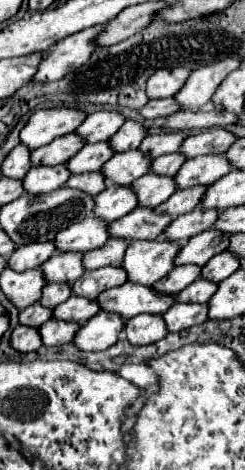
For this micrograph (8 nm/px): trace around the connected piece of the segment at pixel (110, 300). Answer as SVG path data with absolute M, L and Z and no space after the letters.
M125 282L117 288L105 290L97 298L101 310L121 314L125 320L137 314L163 314L175 304L175 296L153 290L151 286L143 286L137 282Z

